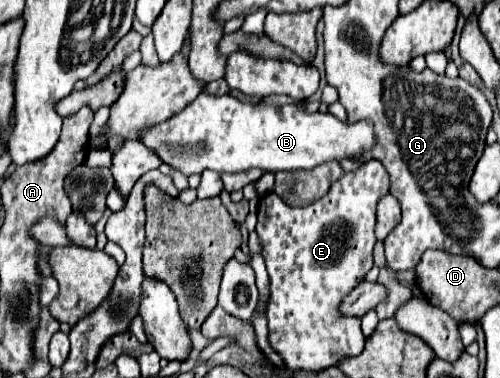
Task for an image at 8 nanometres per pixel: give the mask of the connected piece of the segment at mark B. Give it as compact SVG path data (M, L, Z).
M200 92L198 98L184 108L180 114L154 124L142 132L142 144L158 152L160 160L174 170L182 172L186 178L192 174L202 174L204 170L214 170L218 174L224 172L246 172L250 168L262 168L264 172L280 172L280 170L310 170L318 164L342 158L358 158L364 150L374 146L374 128L370 122L362 120L356 124L346 124L334 118L332 114L320 112L304 112L298 106L276 106L268 102L244 104L230 94L212 96L208 92Z

